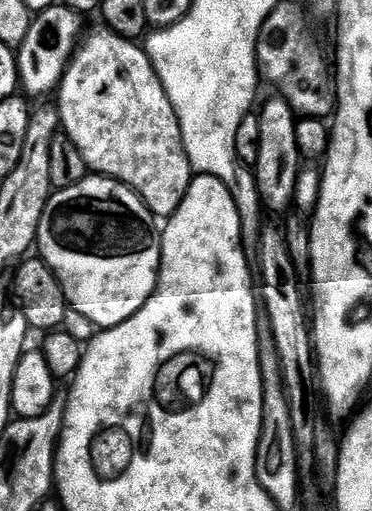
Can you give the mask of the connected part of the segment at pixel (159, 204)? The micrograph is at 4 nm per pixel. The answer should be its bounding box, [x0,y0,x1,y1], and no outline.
[56,30,192,218]

